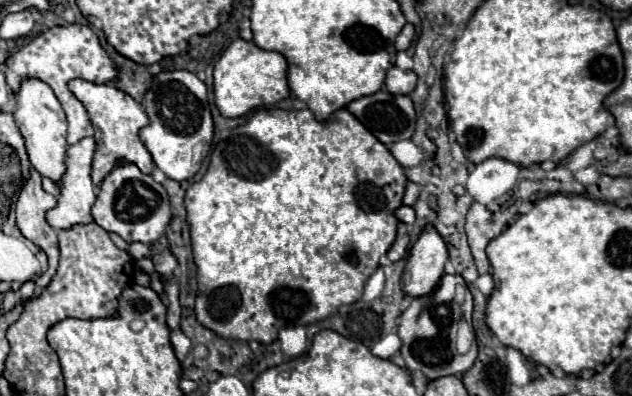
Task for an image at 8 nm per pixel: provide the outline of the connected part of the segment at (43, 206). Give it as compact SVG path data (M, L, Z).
M32 167L30 179L16 201L16 225L26 239L36 243L48 255L48 271L36 279L36 285L40 287L46 287L58 269L58 231L44 219L44 213L54 205L56 197L42 189L42 175Z

